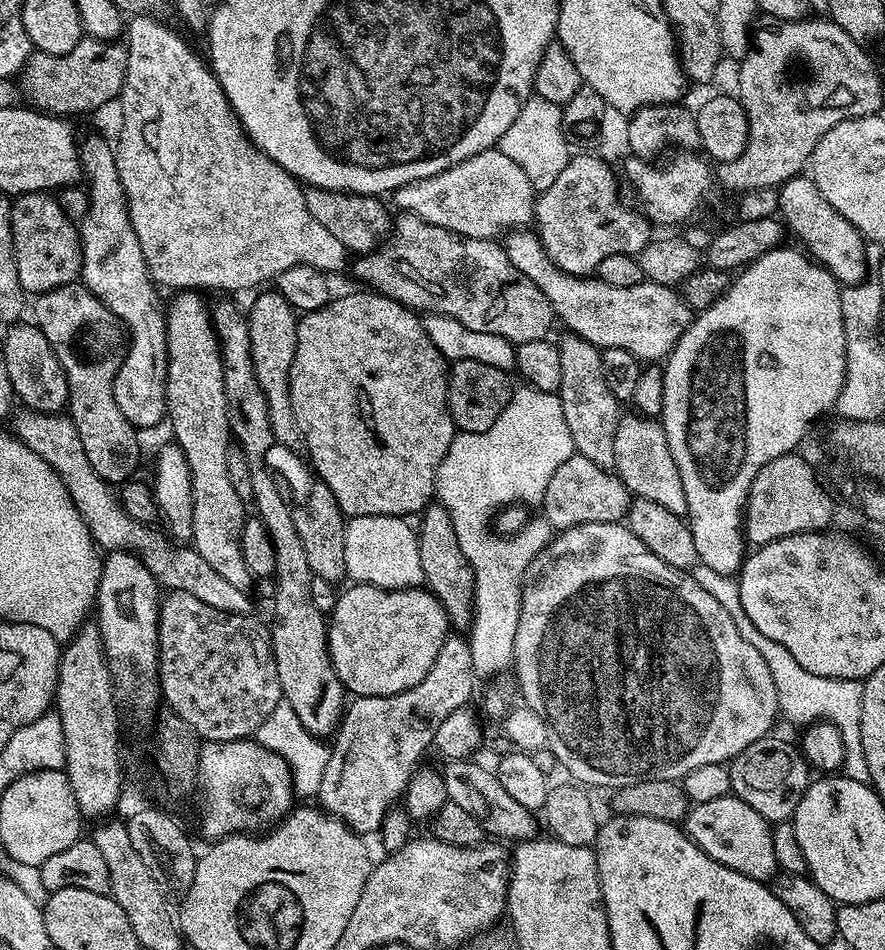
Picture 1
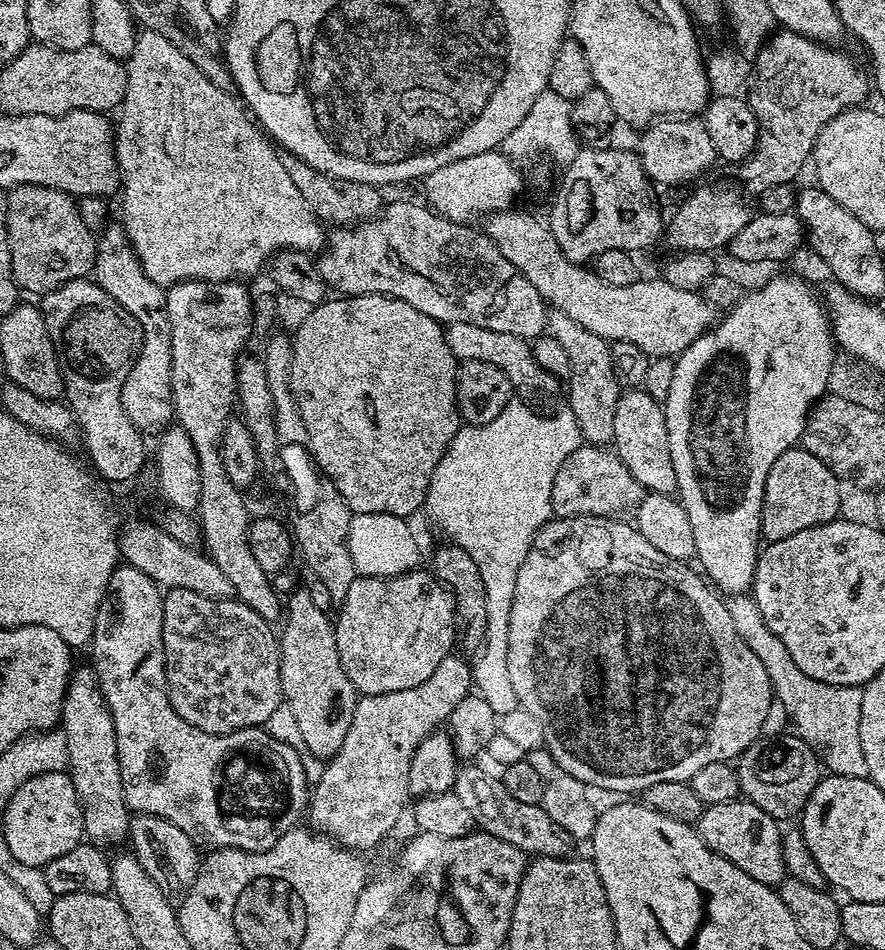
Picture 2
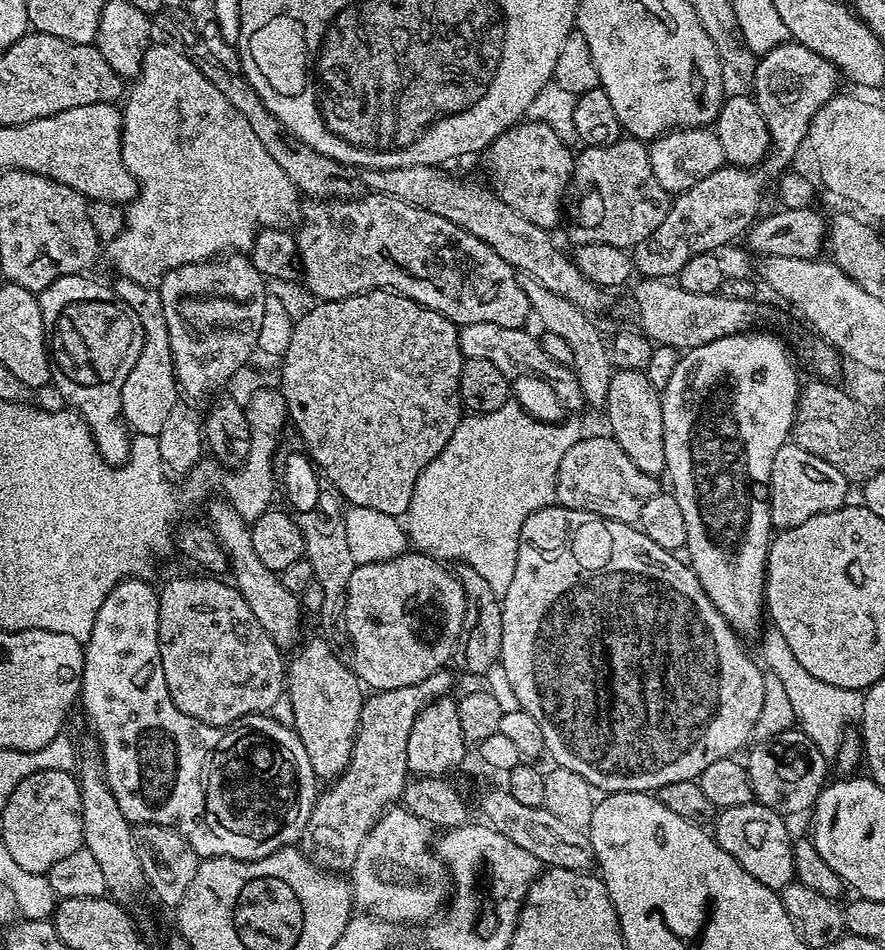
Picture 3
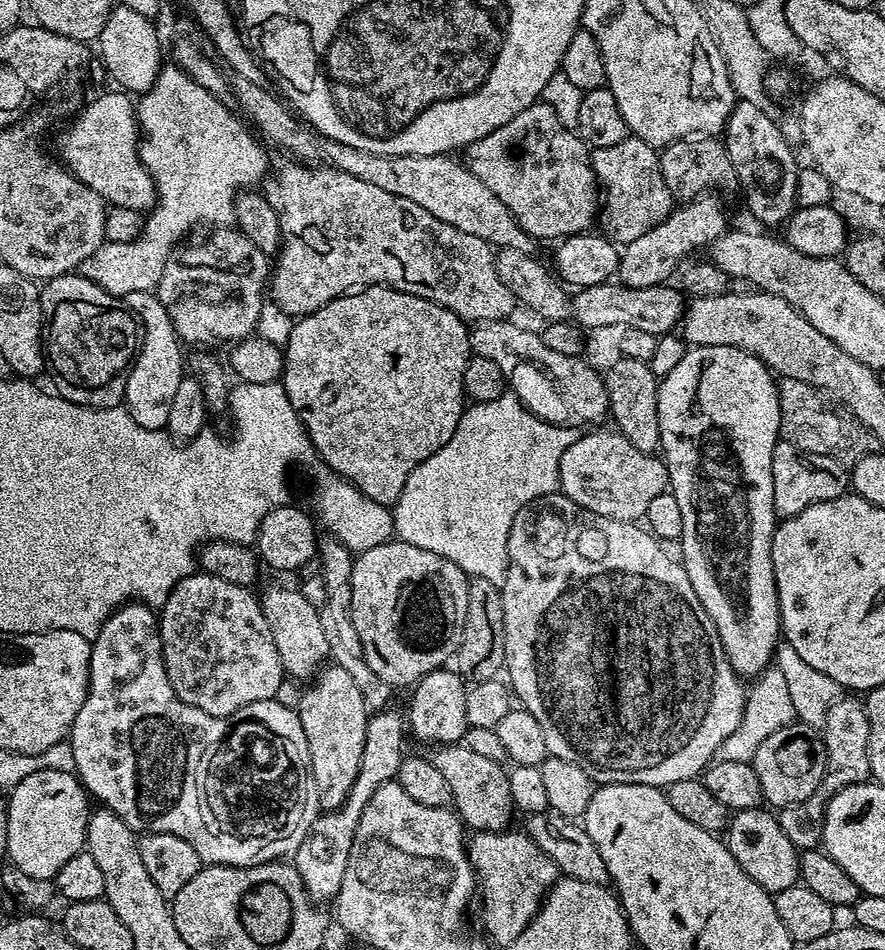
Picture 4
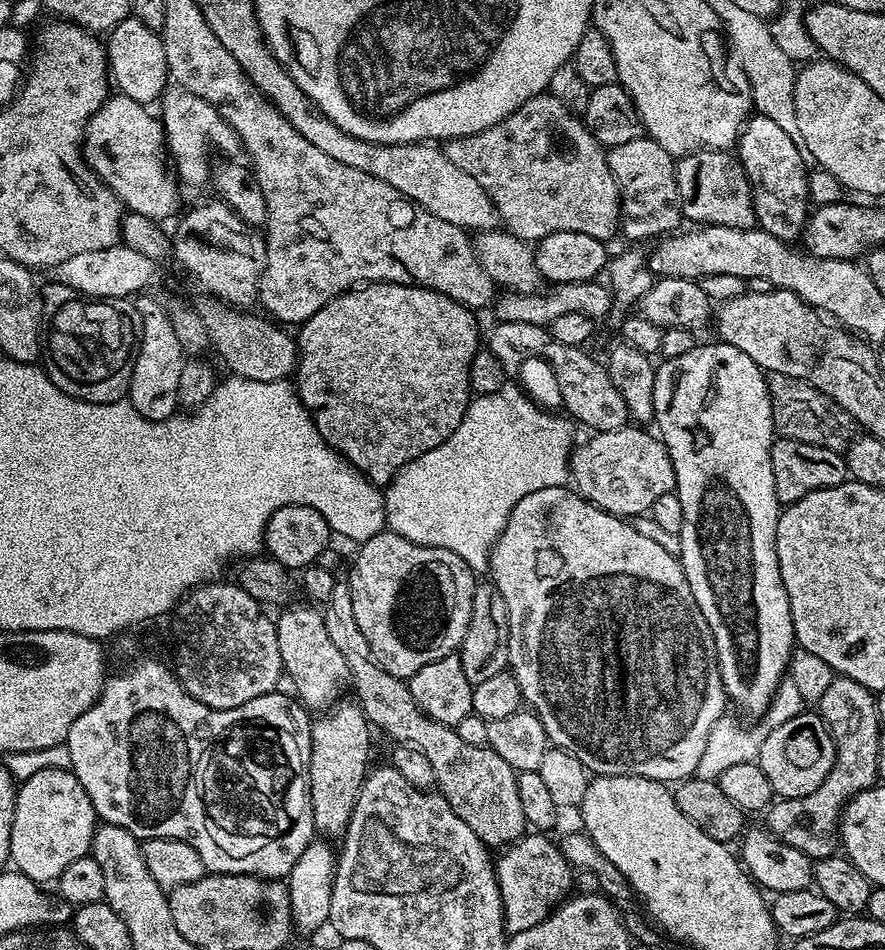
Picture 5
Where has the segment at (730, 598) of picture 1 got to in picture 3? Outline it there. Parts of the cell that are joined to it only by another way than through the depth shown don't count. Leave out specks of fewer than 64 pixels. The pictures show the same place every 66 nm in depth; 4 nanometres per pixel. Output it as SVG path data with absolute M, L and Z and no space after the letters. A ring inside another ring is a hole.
M769 627L763 633L764 641L760 644L760 652L764 655L763 663L768 663L767 671L780 679L780 688L796 715L799 731L805 732L822 750L822 754L829 762L835 761L840 744L846 735L848 720L855 721L864 709L864 692L855 688L843 688L842 686L830 686L830 682L822 682L822 678L814 678L810 670L802 670L802 662L794 658L794 650L786 643L786 638L776 628Z

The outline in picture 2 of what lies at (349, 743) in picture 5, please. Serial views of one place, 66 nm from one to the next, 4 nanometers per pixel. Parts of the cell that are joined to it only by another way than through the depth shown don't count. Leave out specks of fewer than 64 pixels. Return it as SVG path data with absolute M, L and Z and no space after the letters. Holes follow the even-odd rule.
M301 586L289 600L287 597L280 626L281 690L298 722L299 743L305 744L313 757L330 758L346 739L358 699L355 686L342 670L342 658L338 658L333 617L318 610L307 587Z

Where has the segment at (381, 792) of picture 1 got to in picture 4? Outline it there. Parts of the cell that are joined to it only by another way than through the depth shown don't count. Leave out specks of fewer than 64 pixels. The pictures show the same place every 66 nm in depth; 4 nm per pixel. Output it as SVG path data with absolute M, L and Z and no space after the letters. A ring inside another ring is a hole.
M376 710L368 717L366 726L366 746L362 746L362 762L358 766L358 778L354 778L354 786L342 802L340 808L334 808L317 815L312 829L302 838L298 846L294 863L302 882L308 891L308 897L314 902L320 900L335 901L342 886L342 874L346 874L346 862L350 862L350 846L354 846L354 834L358 830L358 822L362 818L362 810L366 810L366 802L374 798L374 790L378 786L396 780L400 764L406 755L404 749L404 732L406 736L406 720L393 710Z

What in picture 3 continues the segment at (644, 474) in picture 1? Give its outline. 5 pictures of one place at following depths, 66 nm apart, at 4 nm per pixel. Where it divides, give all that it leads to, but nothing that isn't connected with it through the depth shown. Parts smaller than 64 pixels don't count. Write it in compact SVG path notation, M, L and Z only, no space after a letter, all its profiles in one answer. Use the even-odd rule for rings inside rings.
M618 370L613 373L610 390L607 392L605 404L608 411L611 435L626 451L627 456L643 472L658 476L665 471L665 427L662 425L661 391L648 378L647 371Z

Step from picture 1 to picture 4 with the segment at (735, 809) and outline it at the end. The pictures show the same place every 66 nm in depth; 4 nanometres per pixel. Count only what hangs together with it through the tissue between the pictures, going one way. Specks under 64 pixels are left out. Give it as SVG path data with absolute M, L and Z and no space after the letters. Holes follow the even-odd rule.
M759 806L735 813L726 829L726 843L742 870L746 870L746 874L750 874L758 886L775 894L794 886L800 880L800 852L782 830L779 819L771 811L768 813L763 810Z

